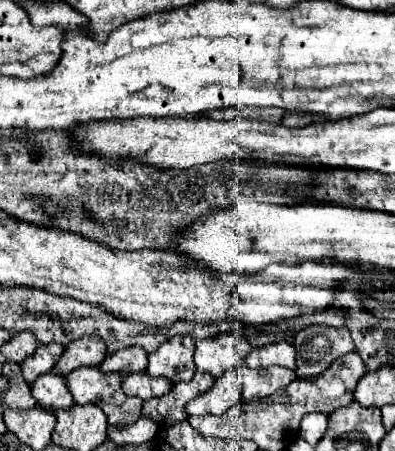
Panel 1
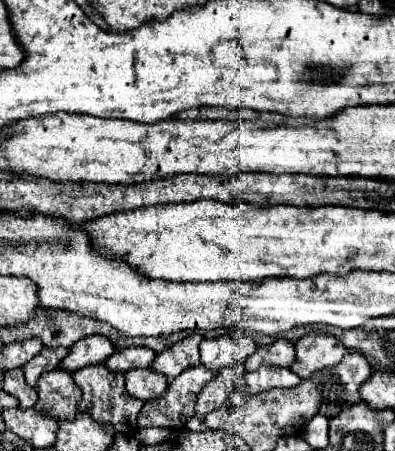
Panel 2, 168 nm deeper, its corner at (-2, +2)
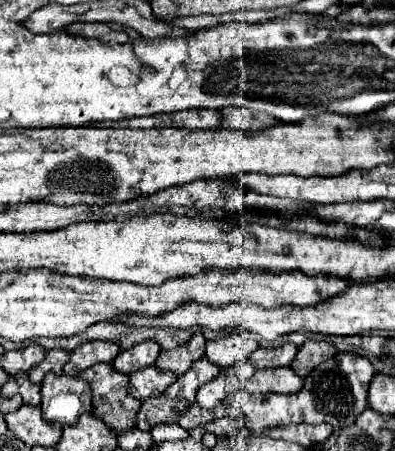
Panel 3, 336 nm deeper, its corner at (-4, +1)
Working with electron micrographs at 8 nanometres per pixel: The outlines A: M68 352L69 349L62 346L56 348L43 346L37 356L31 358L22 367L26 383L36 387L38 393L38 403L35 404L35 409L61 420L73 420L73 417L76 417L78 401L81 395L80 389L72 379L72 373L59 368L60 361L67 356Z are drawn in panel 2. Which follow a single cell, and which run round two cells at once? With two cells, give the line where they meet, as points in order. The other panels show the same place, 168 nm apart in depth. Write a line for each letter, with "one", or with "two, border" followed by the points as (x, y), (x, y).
A: two, border (58, 368), (45, 371), (37, 379), (36, 386)

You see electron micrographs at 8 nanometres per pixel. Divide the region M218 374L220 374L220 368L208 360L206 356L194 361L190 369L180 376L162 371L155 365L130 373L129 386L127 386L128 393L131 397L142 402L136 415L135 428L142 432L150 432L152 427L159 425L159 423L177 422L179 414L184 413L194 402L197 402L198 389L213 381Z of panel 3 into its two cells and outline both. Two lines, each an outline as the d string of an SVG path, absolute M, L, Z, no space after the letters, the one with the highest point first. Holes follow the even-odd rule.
M206 356L192 363L190 369L172 383L158 397L145 399L136 415L135 428L150 432L159 423L177 422L179 414L197 402L196 394L202 385L213 381L220 374L220 368Z
M151 365L129 374L127 390L131 397L144 402L145 399L158 397L164 393L176 378L177 375L174 373L162 371L155 365Z

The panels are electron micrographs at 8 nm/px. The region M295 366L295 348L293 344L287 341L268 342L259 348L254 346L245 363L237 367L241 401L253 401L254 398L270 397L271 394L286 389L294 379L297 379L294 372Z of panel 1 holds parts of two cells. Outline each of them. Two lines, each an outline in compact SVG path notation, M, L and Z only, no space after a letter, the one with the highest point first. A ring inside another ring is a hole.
M277 341L276 343L268 342L259 348L254 346L244 364L252 369L280 366L295 370L294 345L287 341Z
M243 364L237 367L237 371L240 381L241 401L270 397L271 394L286 389L294 379L297 379L294 370L280 366L252 369Z

